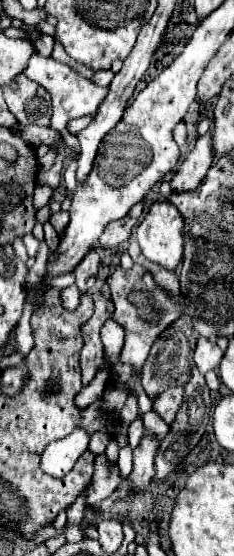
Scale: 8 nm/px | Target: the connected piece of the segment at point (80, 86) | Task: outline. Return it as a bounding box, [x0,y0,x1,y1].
[24,50,106,191]

